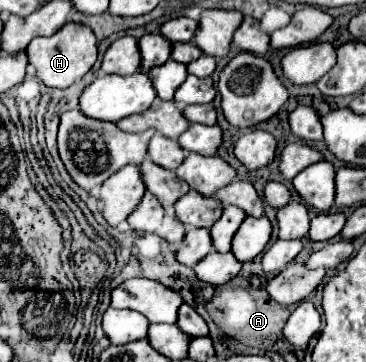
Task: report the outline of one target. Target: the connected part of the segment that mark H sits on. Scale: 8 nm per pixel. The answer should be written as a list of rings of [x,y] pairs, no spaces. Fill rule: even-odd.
[[[68,22],[60,30],[56,30],[52,36],[38,36],[30,42],[26,48],[30,64],[36,68],[38,78],[50,86],[50,88],[68,88],[74,82],[78,82],[96,62],[98,56],[98,40],[90,26]]]

